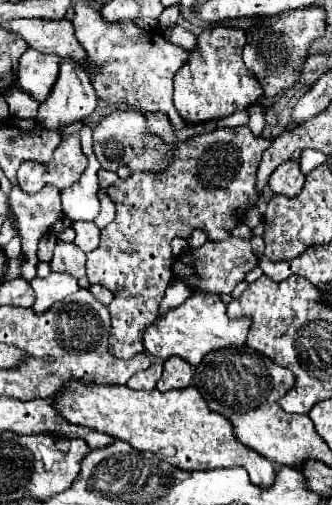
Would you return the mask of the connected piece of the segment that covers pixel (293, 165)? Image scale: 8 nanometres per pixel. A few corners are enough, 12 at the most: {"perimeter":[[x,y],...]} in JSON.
{"perimeter":[[297,161],[279,165],[267,187],[273,193],[297,195],[305,177]]}

